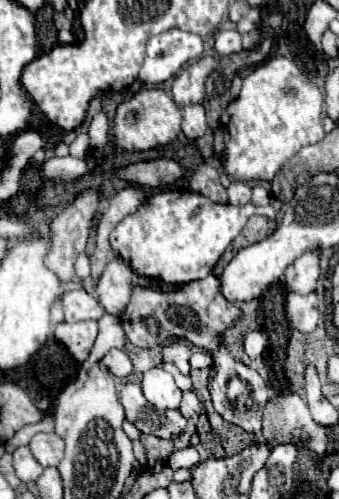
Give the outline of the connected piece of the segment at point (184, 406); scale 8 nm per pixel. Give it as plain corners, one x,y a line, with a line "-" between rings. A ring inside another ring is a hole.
190,391
190,393
184,393
184,399
182,399
182,403
180,403
180,413
188,419
190,427
194,427
194,423
198,421
200,411
202,411
202,403
198,401
196,393
192,393
192,391

